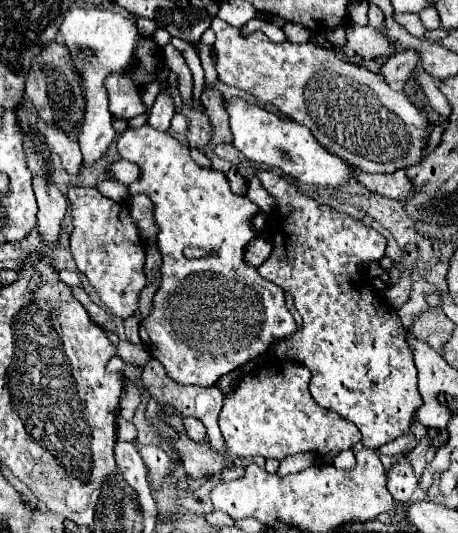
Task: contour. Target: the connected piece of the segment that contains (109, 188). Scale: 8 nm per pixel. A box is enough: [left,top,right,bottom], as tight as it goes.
[98,180,130,203]

